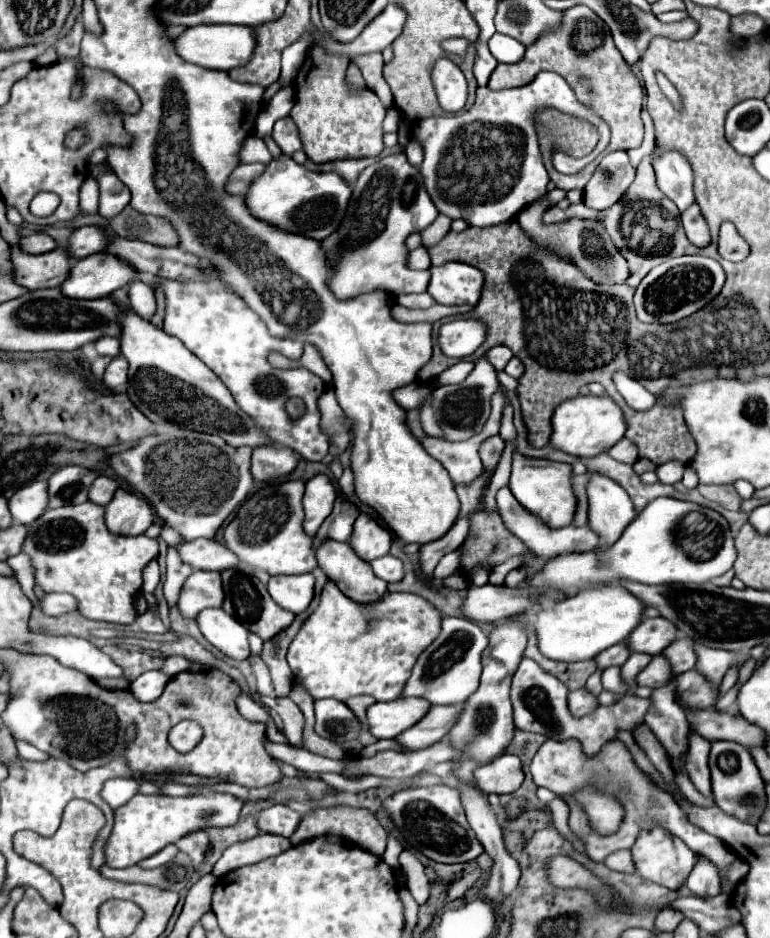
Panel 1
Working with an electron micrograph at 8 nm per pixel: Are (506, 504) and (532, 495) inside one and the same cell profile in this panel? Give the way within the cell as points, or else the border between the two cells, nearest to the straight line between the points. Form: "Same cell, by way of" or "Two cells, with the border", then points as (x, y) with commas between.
Two cells, with the border (508, 486), (517, 502), (525, 510), (538, 516), (549, 528), (558, 530), (573, 523)

